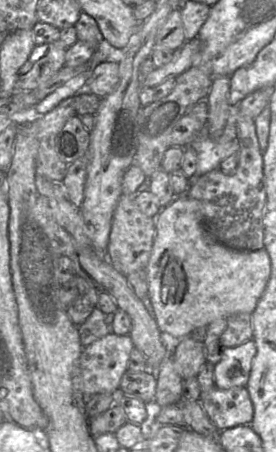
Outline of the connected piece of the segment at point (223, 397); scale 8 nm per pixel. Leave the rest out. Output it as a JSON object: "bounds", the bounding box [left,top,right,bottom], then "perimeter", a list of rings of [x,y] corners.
{"bounds":[200,387,254,430],"perimeter":[[[233,387],[201,393],[200,403],[211,422],[220,430],[250,425],[254,408],[246,387]]]}

